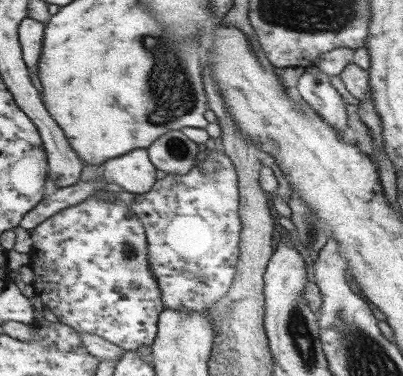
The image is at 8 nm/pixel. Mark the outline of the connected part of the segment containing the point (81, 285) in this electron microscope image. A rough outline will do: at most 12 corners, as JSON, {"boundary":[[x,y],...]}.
{"boundary":[[93,196],[30,230],[61,323],[126,351],[158,336],[145,225]]}

